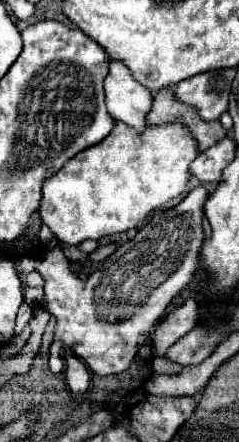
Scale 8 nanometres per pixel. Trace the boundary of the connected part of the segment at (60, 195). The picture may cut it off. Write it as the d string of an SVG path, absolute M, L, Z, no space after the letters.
M116 122L112 132L92 148L74 156L56 176L48 178L42 188L42 204L40 216L46 226L54 232L54 236L70 246L92 238L100 240L102 236L120 234L132 228L138 228L146 216L162 206L164 202L180 196L188 188L190 180L190 162L198 156L198 144L192 136L192 130L184 124L160 124L160 126L146 126L142 134L136 134L124 122Z

